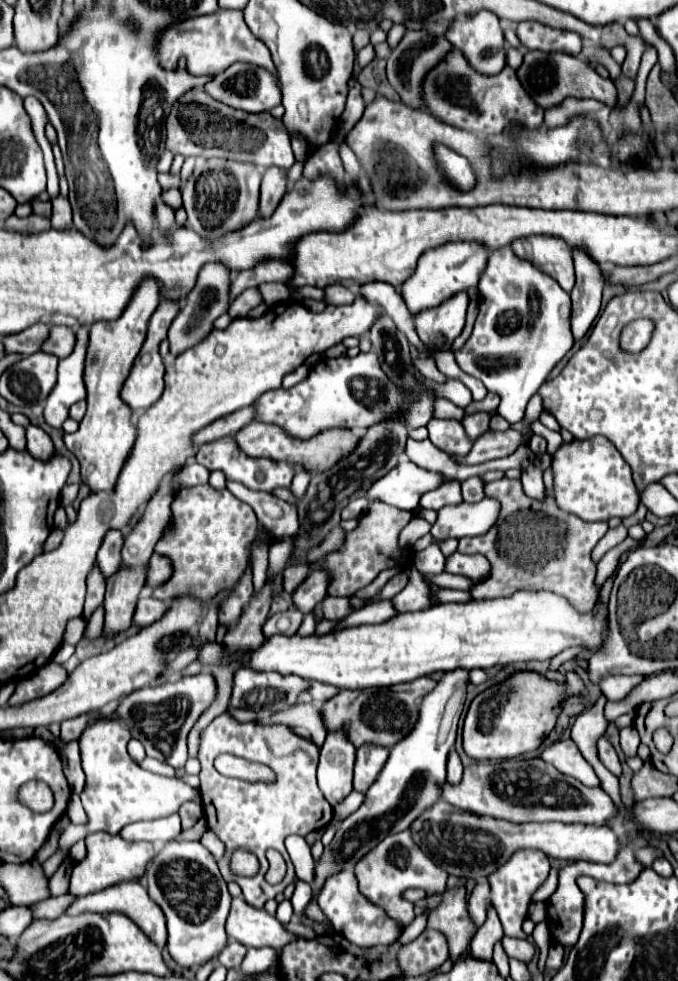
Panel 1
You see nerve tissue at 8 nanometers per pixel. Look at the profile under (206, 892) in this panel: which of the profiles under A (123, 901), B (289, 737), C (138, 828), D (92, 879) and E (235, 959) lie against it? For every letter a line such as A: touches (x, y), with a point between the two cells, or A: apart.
A: touches (153, 899)
B: touches (220, 872)
C: touches (166, 842)
D: touches (148, 862)
E: touches (222, 948)

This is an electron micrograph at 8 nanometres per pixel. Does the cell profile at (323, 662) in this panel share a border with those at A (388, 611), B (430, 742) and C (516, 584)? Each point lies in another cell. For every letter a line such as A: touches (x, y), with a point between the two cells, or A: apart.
A: touches (366, 624)
B: touches (457, 669)
C: touches (548, 591)

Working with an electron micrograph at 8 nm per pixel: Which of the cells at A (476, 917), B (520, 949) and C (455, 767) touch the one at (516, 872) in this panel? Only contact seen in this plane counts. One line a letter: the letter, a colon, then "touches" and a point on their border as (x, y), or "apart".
A: touches (489, 890)
B: touches (514, 937)
C: apart

